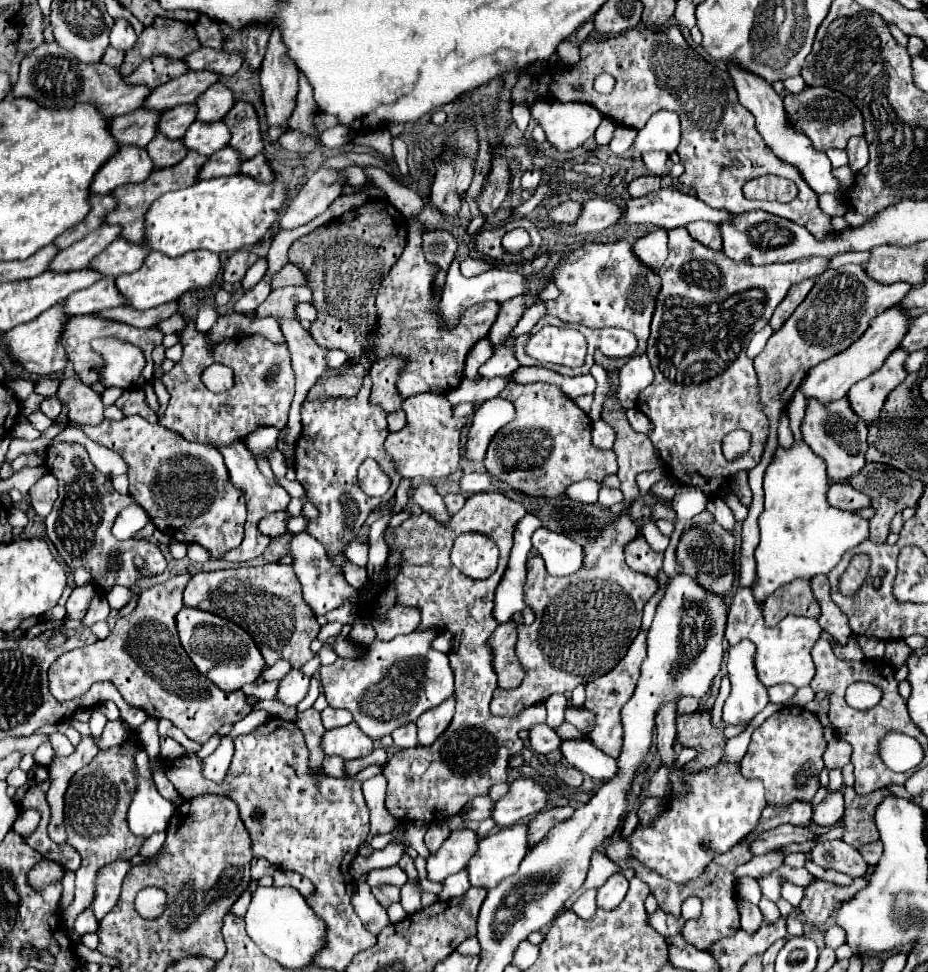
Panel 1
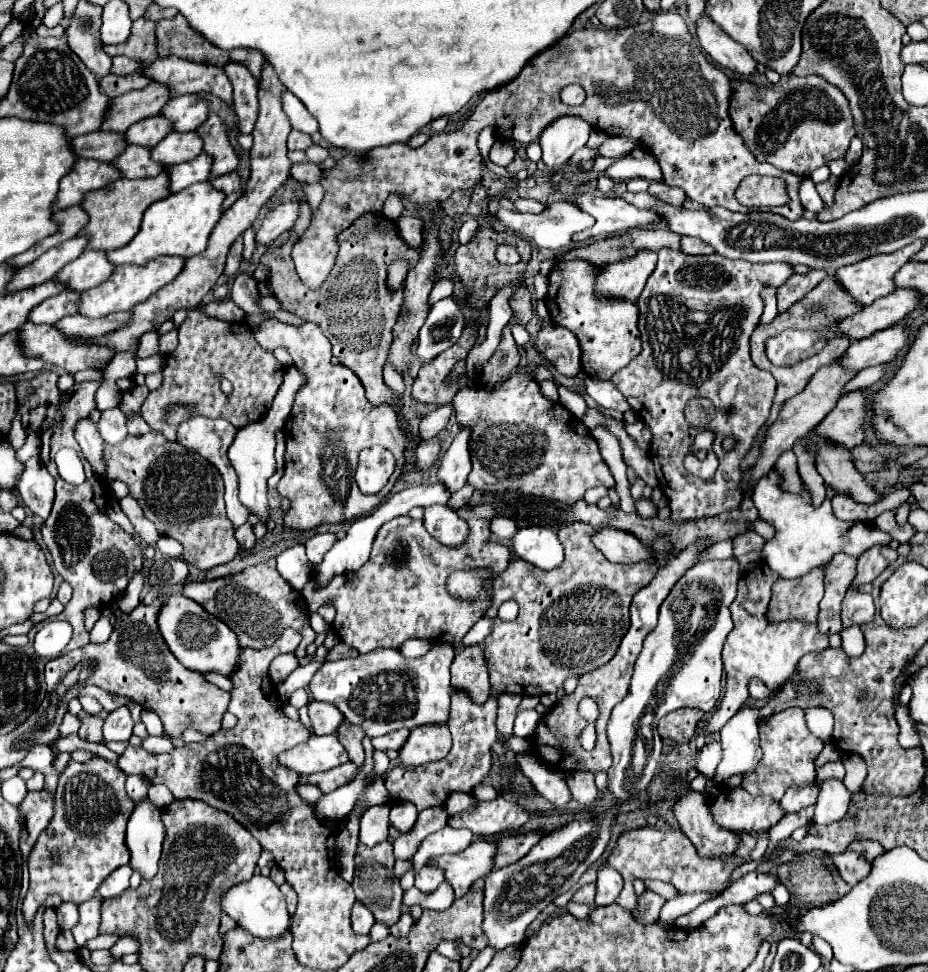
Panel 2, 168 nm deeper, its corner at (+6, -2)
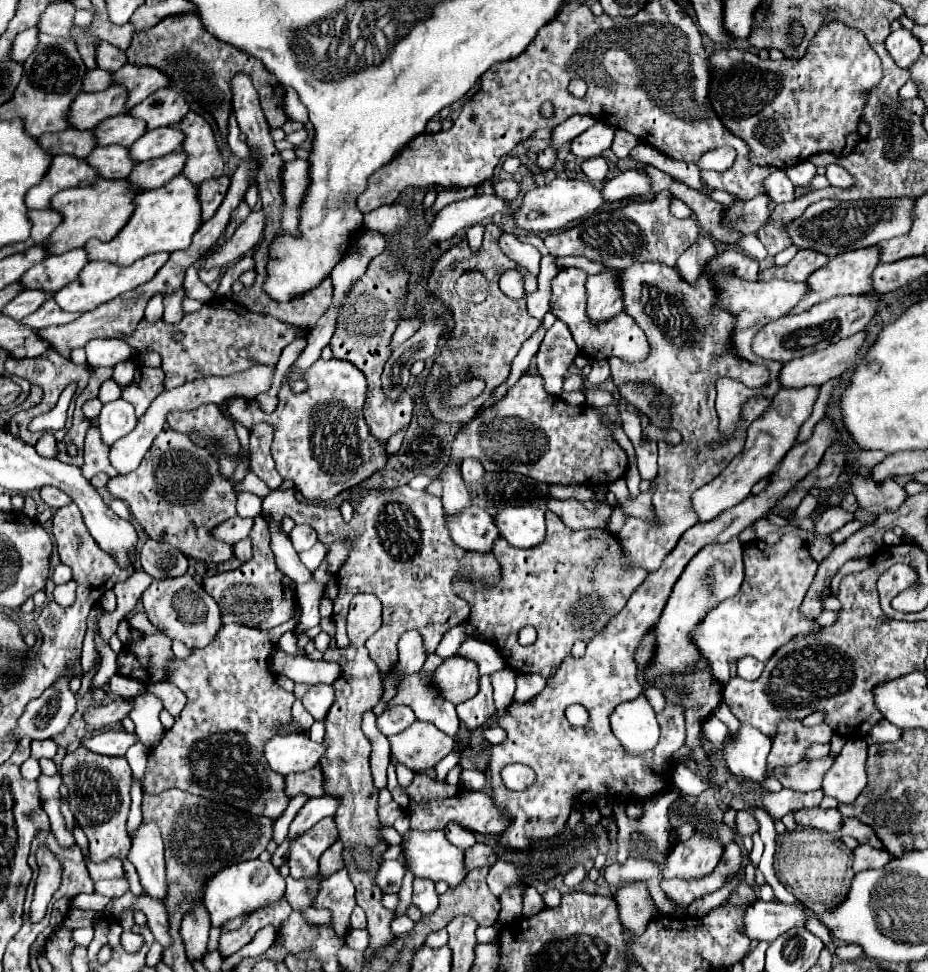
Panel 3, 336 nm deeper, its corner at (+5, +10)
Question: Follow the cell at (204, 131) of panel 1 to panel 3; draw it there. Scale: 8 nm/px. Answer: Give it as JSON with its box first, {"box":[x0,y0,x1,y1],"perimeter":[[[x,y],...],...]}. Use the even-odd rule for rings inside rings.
{"box":[129,126,185,162],"perimeter":[[[165,126],[157,130],[147,130],[145,136],[141,136],[131,148],[129,154],[133,160],[143,162],[151,158],[159,158],[165,154],[171,154],[179,150],[185,142],[185,134],[177,126]]]}

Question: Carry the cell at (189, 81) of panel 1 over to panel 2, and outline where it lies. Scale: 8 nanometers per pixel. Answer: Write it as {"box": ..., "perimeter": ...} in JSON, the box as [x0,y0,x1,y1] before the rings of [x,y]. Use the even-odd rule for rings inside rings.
{"box":[100,84,168,134],"perimeter":[[[148,84],[142,90],[132,90],[124,96],[110,98],[110,108],[100,130],[124,134],[134,122],[156,116],[168,100],[168,90],[156,84]]]}

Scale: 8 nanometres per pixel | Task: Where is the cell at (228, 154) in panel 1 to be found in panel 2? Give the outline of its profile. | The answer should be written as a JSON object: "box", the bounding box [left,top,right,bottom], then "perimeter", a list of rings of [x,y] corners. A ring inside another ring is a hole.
{"box":[164,154,212,194],"perimeter":[[[200,154],[190,162],[166,166],[164,170],[168,170],[170,192],[176,194],[178,190],[182,190],[182,188],[186,188],[190,184],[208,180],[210,178],[210,168],[212,168],[212,158],[208,158],[208,154]]]}

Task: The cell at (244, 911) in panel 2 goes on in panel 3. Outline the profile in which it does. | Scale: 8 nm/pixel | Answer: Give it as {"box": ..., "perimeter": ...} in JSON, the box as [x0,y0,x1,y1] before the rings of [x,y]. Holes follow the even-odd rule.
{"box":[205,860,285,926],"perimeter":[[[249,860],[241,862],[229,868],[223,868],[219,874],[209,878],[205,886],[205,906],[211,914],[211,924],[219,926],[225,924],[231,918],[243,916],[243,914],[253,914],[267,904],[273,904],[281,900],[285,894],[285,880],[279,874],[279,870],[271,862],[261,862],[261,860]]]}

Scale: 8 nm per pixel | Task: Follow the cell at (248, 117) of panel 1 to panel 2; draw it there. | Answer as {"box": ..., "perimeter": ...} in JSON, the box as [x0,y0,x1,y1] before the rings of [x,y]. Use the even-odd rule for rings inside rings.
{"box":[196,114,238,178],"perimeter":[[[210,114],[206,118],[206,122],[196,130],[196,134],[204,142],[204,152],[208,156],[212,156],[212,172],[210,172],[212,178],[224,176],[224,174],[230,174],[230,172],[236,170],[238,154],[230,146],[226,126],[218,116]],[[216,166],[218,166],[218,174],[216,174]]]}

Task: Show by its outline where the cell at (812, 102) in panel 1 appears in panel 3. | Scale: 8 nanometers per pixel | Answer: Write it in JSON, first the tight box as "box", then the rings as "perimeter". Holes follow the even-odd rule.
{"box":[711,22,881,168],"perimeter":[[[831,22],[827,24],[825,28],[821,28],[815,38],[811,40],[809,48],[807,48],[807,54],[803,58],[783,58],[779,62],[775,60],[759,60],[759,56],[755,52],[745,52],[745,50],[737,50],[737,48],[729,48],[729,50],[719,50],[715,52],[711,58],[713,62],[713,82],[711,82],[711,104],[717,112],[717,116],[721,118],[721,122],[735,134],[739,136],[741,140],[747,142],[747,146],[751,148],[751,162],[753,164],[759,164],[759,166],[777,166],[777,168],[789,168],[789,166],[795,166],[807,158],[811,158],[813,154],[819,154],[819,152],[835,152],[835,150],[841,150],[845,146],[845,138],[851,134],[851,132],[857,132],[857,124],[859,124],[859,116],[861,116],[861,106],[863,106],[863,98],[861,98],[861,92],[863,90],[869,90],[873,88],[879,78],[881,78],[881,60],[879,56],[871,50],[869,42],[863,38],[861,32],[853,30],[853,28],[847,28],[839,22]]]}

